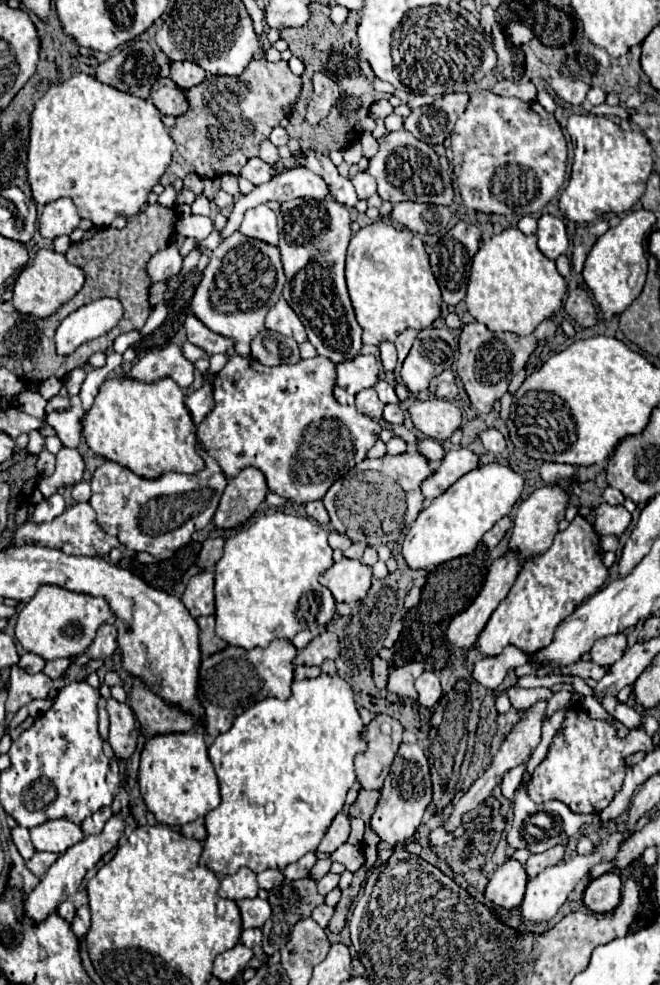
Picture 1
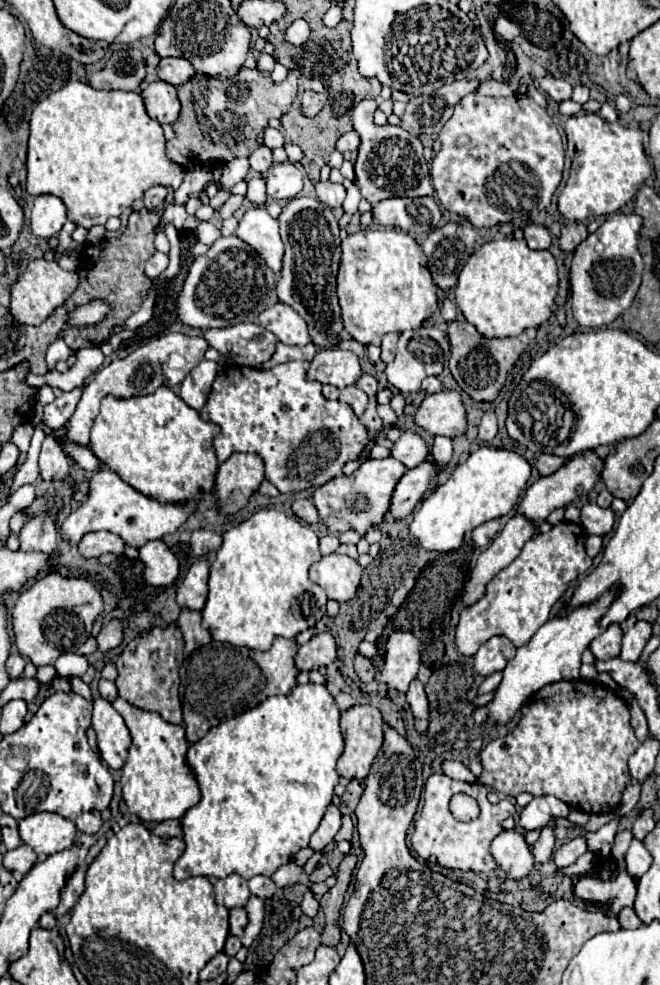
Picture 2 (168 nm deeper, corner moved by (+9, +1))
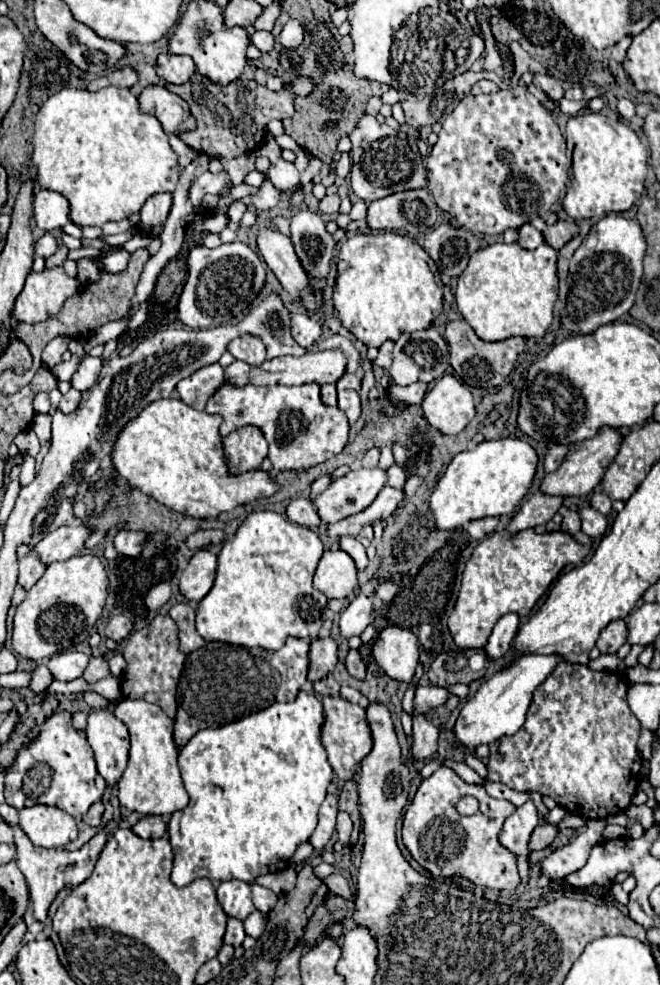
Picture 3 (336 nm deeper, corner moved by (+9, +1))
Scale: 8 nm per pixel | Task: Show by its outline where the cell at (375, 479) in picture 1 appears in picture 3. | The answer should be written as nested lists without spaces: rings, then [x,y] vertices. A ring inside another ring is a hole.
[[[353,467],[345,477],[333,481],[317,495],[317,513],[323,523],[337,523],[367,509],[387,485],[387,471],[381,467]]]

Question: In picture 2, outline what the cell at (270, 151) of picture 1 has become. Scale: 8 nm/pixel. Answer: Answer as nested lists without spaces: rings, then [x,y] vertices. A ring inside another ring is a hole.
[[[261,145],[257,151],[253,151],[253,155],[249,157],[249,163],[251,163],[251,169],[257,171],[257,173],[267,173],[269,167],[273,165],[273,159],[271,159],[271,149]]]

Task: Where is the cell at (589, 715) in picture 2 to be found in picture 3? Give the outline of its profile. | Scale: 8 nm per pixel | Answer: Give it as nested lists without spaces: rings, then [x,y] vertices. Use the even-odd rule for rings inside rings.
[[[563,663],[545,683],[533,693],[531,707],[523,727],[509,737],[503,737],[493,755],[487,759],[487,781],[499,781],[515,791],[537,791],[549,795],[557,805],[583,819],[607,819],[627,811],[631,797],[641,781],[643,759],[637,751],[639,721],[627,705],[627,683],[617,673],[597,673],[587,665]]]

